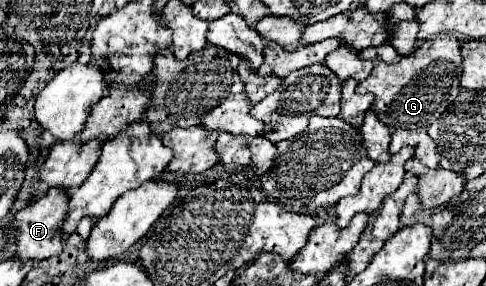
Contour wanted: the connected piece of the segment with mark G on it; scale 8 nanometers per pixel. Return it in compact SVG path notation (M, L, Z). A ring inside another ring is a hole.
M439 34L423 42L413 54L403 56L397 64L379 62L369 78L357 84L357 94L373 94L373 110L389 128L427 128L459 96L461 80L461 42L451 34Z

